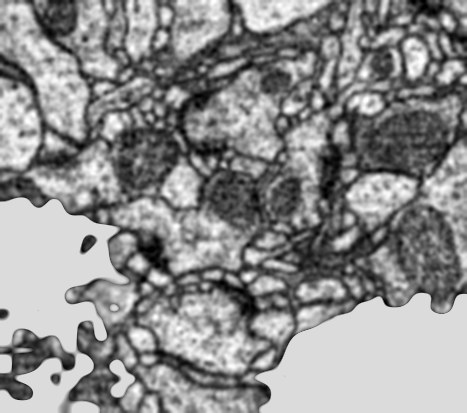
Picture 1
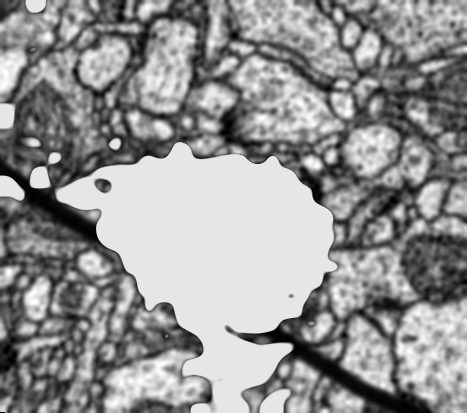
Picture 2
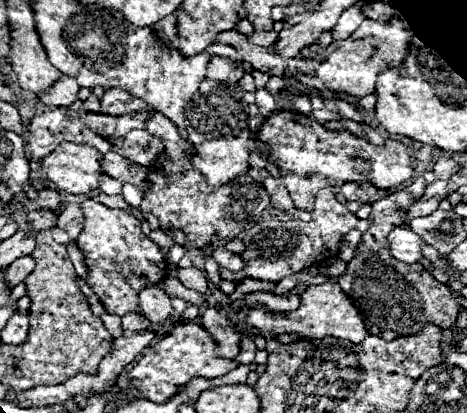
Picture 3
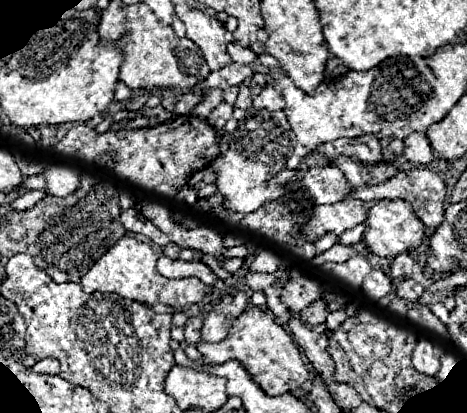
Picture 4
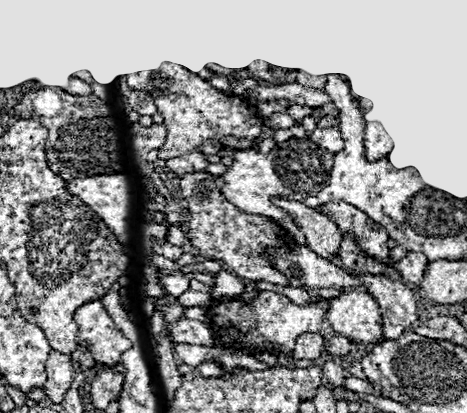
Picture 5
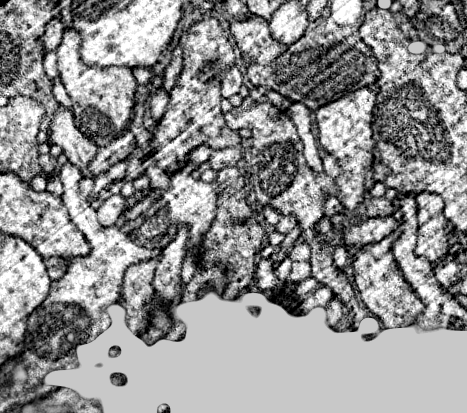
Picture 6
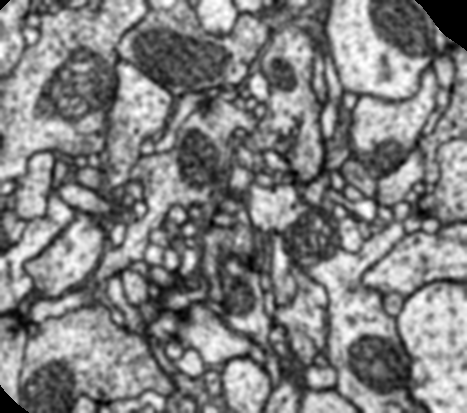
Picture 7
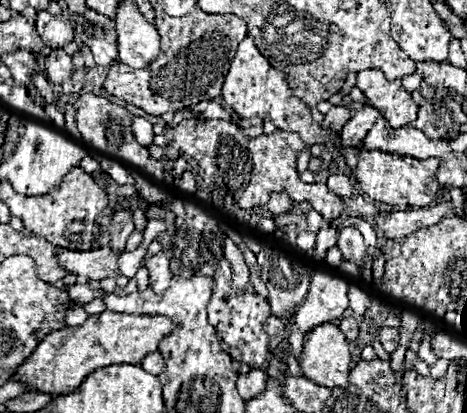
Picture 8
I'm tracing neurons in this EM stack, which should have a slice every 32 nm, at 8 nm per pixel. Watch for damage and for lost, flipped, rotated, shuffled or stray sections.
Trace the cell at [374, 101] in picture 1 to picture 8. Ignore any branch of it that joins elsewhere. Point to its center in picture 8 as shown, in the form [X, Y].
[139, 44]

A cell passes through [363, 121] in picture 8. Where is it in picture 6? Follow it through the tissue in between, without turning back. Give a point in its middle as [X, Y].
[369, 230]

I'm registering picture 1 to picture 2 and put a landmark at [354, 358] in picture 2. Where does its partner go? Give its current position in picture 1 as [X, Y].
[76, 103]

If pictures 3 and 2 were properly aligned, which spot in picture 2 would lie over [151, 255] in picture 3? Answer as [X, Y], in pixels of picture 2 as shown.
[256, 131]

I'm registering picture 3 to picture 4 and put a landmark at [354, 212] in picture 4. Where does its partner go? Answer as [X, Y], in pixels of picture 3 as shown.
[111, 164]

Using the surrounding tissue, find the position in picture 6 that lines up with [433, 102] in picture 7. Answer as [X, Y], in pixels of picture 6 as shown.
[59, 63]

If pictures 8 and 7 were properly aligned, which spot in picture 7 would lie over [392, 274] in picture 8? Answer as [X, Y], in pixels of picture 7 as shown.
[115, 336]

